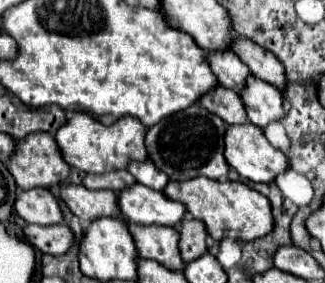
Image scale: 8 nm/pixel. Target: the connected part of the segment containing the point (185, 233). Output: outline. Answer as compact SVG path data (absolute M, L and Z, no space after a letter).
M183 217L179 223L179 253L185 262L207 253L207 231L203 229L201 221Z

